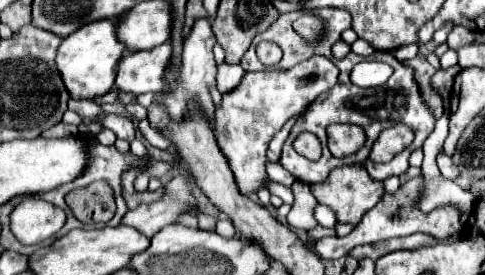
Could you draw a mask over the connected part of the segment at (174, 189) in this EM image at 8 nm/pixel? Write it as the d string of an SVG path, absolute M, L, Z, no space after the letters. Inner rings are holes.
M173 177L167 183L167 195L149 205L139 205L133 211L127 211L121 219L121 225L137 227L137 231L145 237L153 237L159 229L173 223L179 213L187 213L189 207L195 207L195 199L191 195L191 187L185 177Z

